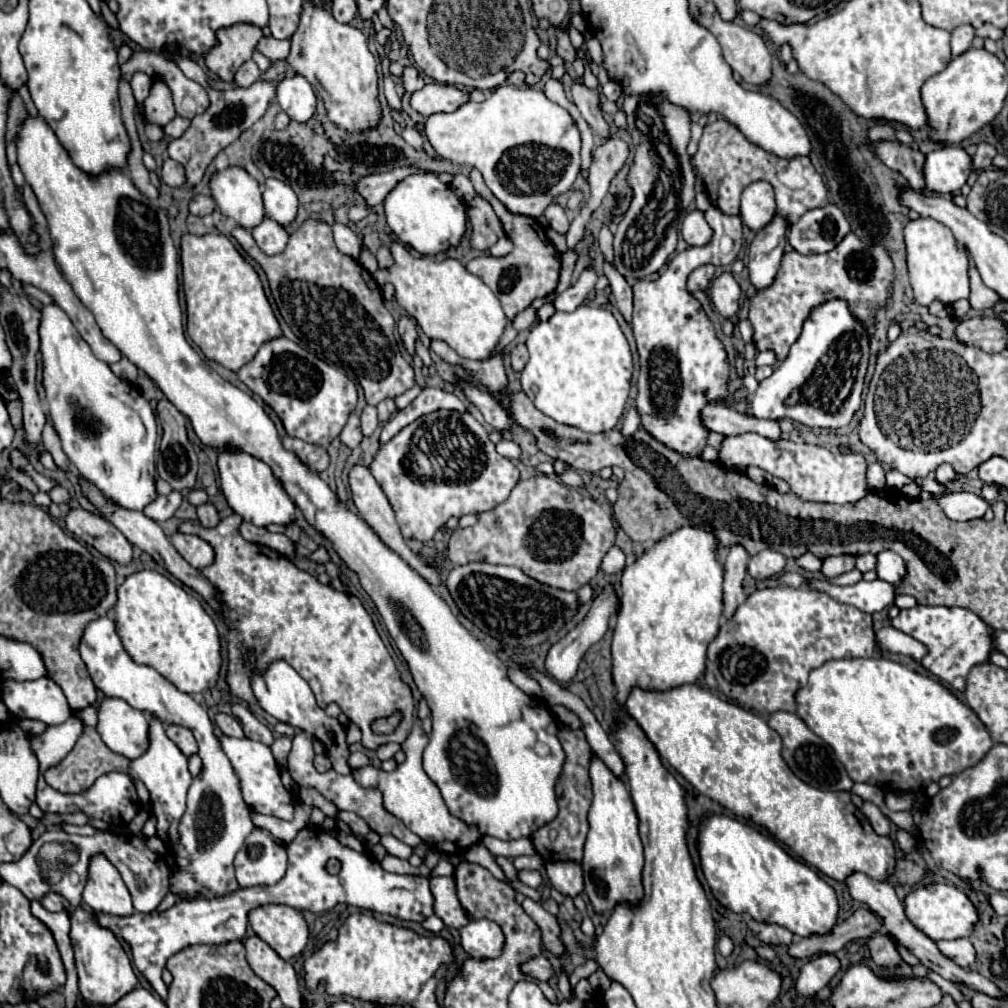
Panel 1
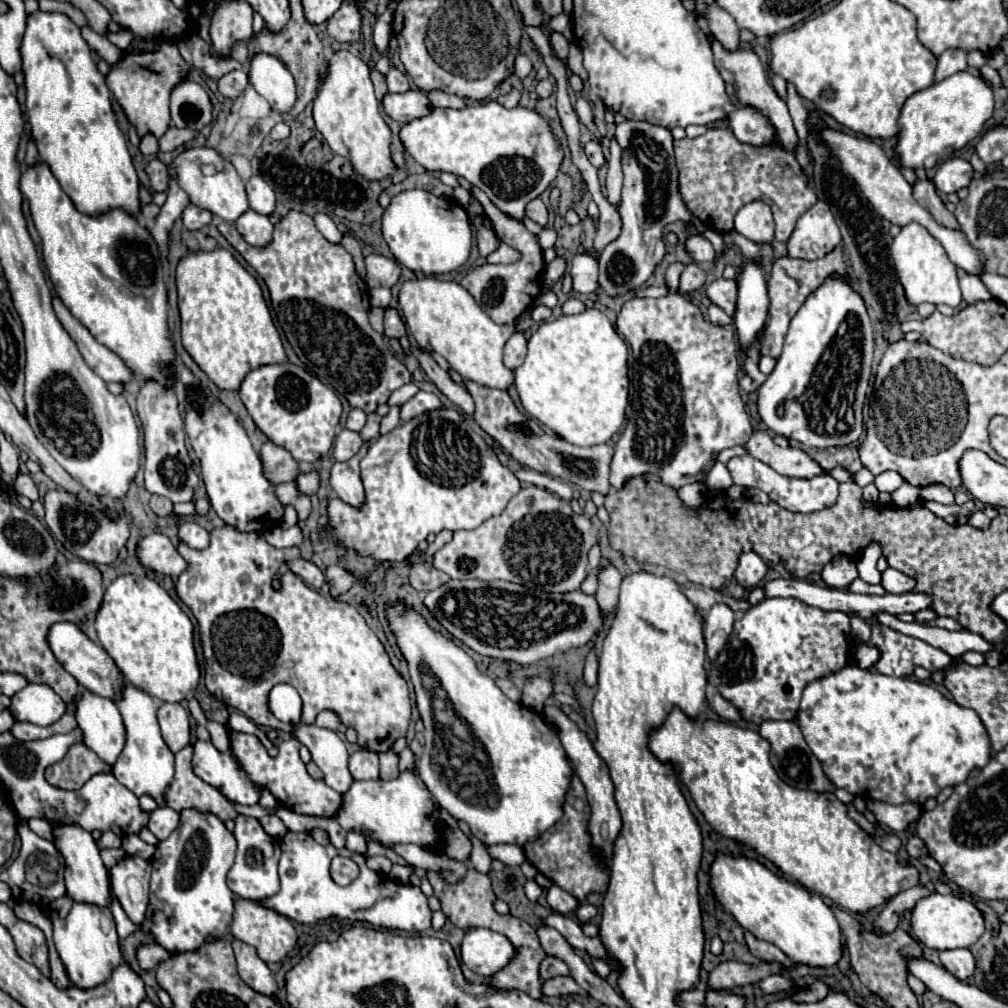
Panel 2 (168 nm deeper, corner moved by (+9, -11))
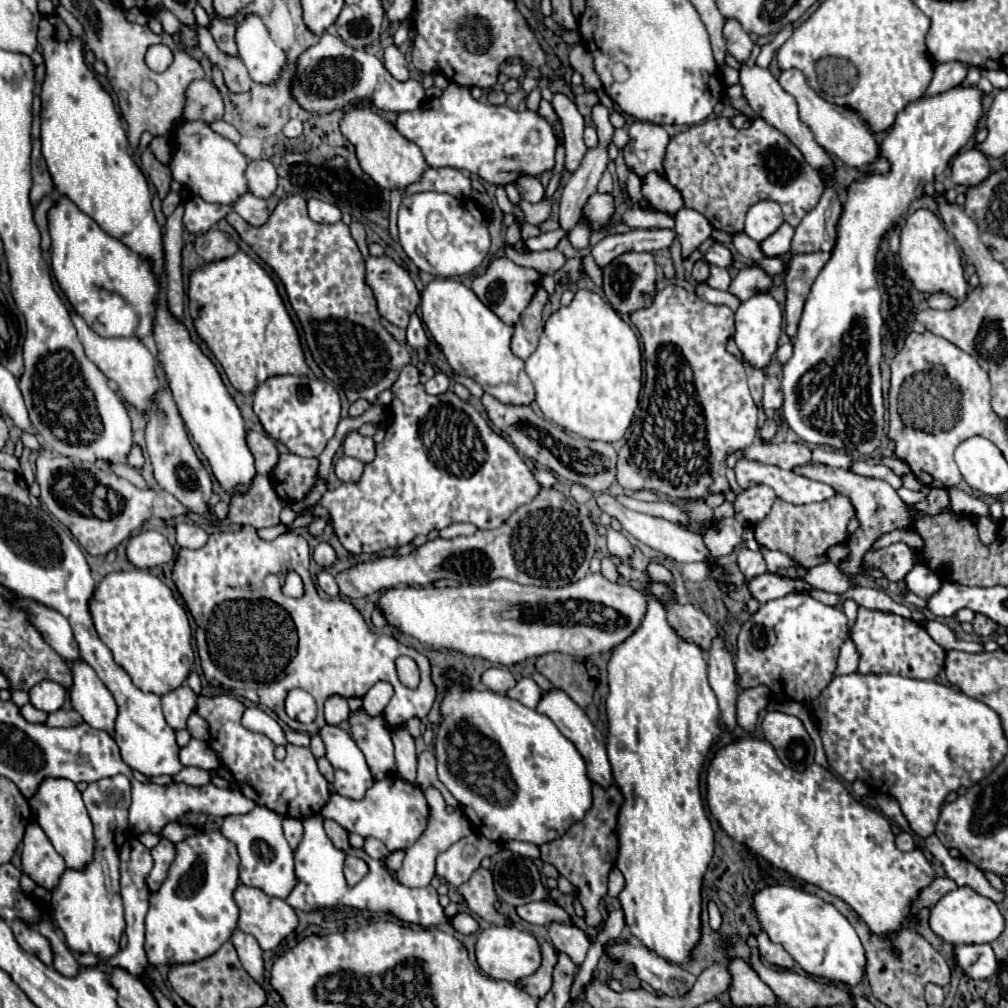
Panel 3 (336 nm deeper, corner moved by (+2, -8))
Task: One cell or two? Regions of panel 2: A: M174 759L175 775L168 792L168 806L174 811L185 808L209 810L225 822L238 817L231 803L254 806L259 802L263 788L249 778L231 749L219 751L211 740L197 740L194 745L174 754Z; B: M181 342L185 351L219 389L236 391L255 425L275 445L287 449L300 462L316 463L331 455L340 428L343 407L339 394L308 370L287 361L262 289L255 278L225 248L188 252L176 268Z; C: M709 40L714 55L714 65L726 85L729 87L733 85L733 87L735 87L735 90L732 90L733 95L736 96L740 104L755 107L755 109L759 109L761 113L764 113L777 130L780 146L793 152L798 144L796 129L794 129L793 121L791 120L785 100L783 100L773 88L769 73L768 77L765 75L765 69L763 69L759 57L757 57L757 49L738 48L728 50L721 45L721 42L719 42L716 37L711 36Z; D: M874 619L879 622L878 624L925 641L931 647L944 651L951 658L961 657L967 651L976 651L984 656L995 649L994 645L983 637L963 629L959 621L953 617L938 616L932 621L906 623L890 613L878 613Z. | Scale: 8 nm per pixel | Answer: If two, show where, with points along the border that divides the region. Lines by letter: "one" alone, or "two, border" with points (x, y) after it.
A: two, border (192, 745), (192, 770), (230, 803)
B: two, border (286, 360), (256, 366), (242, 379), (238, 391)
C: one
D: two, border (921, 624), (944, 627), (954, 631), (961, 628)

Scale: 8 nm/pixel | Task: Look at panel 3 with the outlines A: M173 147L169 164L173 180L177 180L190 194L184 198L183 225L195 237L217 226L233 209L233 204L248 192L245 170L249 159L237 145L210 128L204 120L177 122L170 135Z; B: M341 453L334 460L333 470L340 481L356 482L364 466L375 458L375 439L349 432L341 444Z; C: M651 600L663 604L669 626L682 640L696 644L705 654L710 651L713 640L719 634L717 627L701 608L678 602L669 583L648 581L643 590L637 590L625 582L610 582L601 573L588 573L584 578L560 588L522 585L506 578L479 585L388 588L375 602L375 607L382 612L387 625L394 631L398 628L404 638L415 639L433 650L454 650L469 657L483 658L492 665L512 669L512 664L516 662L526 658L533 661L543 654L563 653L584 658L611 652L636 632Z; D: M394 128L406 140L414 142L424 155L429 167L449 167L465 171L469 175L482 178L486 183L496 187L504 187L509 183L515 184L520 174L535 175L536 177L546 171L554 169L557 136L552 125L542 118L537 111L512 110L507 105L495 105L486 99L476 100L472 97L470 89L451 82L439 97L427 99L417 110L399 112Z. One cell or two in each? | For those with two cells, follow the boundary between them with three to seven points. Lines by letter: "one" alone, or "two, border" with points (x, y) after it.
A: two, border (190, 194), (199, 195), (206, 201), (232, 205)
B: two, border (340, 453), (355, 457), (365, 464)
C: one
D: one

